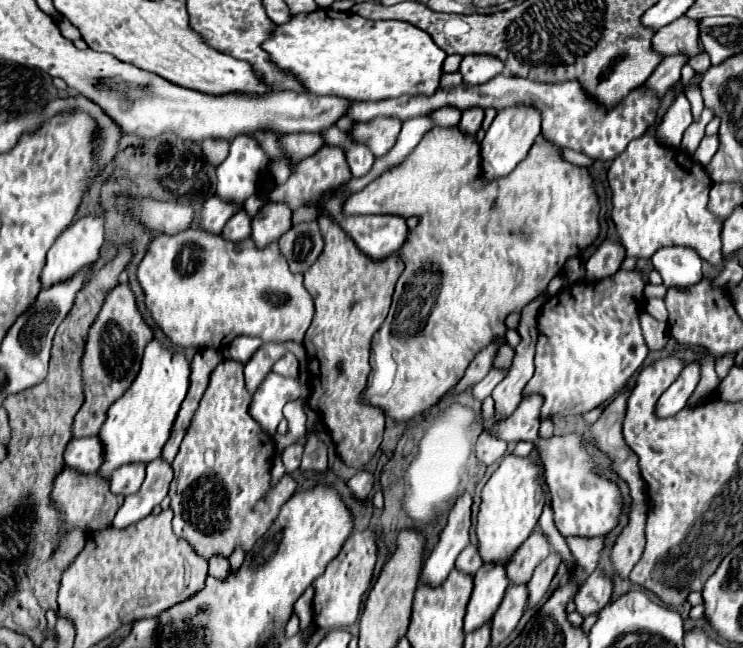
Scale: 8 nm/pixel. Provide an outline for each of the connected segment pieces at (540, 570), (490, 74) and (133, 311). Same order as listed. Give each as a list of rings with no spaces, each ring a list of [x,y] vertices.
[[[554,552],[554,554],[550,554],[546,560],[542,560],[540,566],[536,566],[534,576],[532,576],[532,580],[528,582],[528,592],[530,592],[528,604],[530,604],[530,606],[538,604],[540,598],[546,594],[546,590],[548,590],[552,578],[554,578],[554,574],[556,574],[560,562],[562,562],[562,556]]]
[[[468,54],[462,60],[460,74],[464,84],[484,84],[504,70],[504,62],[490,54]]]
[[[128,282],[116,286],[108,296],[106,302],[96,318],[96,322],[90,328],[88,334],[88,344],[86,352],[82,358],[82,376],[86,384],[86,400],[82,408],[78,410],[74,424],[72,424],[72,436],[82,438],[82,436],[96,436],[106,420],[106,410],[110,404],[114,404],[126,388],[132,384],[132,380],[138,374],[140,360],[144,346],[154,338],[152,328],[146,324],[142,318],[138,306],[136,306],[136,296],[130,288]]]

